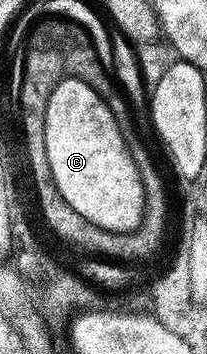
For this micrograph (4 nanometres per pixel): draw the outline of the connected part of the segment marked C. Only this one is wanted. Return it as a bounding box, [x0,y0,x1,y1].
[46,79,144,231]

